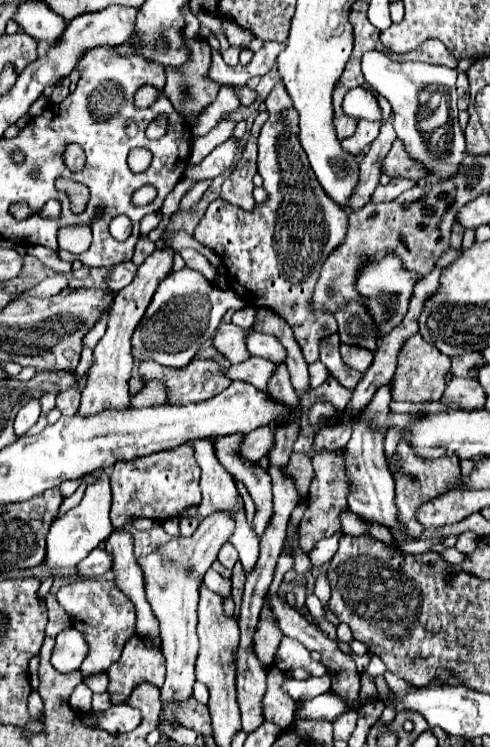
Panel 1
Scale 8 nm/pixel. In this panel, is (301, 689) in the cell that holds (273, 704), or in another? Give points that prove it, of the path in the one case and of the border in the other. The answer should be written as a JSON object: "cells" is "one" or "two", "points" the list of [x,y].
{"cells":"two","points":[[290,676],[289,680],[283,685],[283,689],[286,692],[289,692],[290,696],[297,703]]}

